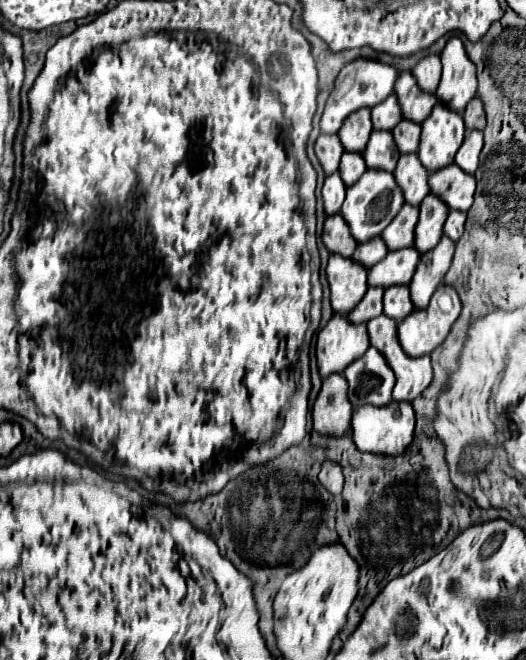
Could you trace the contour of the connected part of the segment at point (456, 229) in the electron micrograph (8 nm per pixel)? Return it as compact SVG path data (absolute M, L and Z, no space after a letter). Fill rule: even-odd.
M450 211L448 219L444 223L444 235L450 237L452 241L458 241L464 233L464 223L466 223L466 213L462 211Z

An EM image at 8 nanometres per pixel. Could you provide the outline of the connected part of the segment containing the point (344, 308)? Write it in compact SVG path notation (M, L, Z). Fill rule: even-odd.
M330 255L326 277L330 285L330 305L334 313L346 315L360 303L368 289L366 275L368 271L352 259Z

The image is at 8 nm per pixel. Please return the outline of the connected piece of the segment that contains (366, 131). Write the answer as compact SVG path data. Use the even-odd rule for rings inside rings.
M360 109L352 113L344 125L340 127L340 143L344 151L352 153L362 153L364 145L368 143L368 137L372 133L372 121L370 121L370 109Z

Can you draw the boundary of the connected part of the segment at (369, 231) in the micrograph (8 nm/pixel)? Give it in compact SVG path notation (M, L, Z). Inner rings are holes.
M366 171L346 191L346 199L344 199L344 205L340 207L340 215L348 223L352 237L360 243L360 241L370 241L372 237L378 237L388 227L388 223L396 217L396 213L402 209L402 205L404 205L404 197L402 197L400 187L396 185L392 173Z

